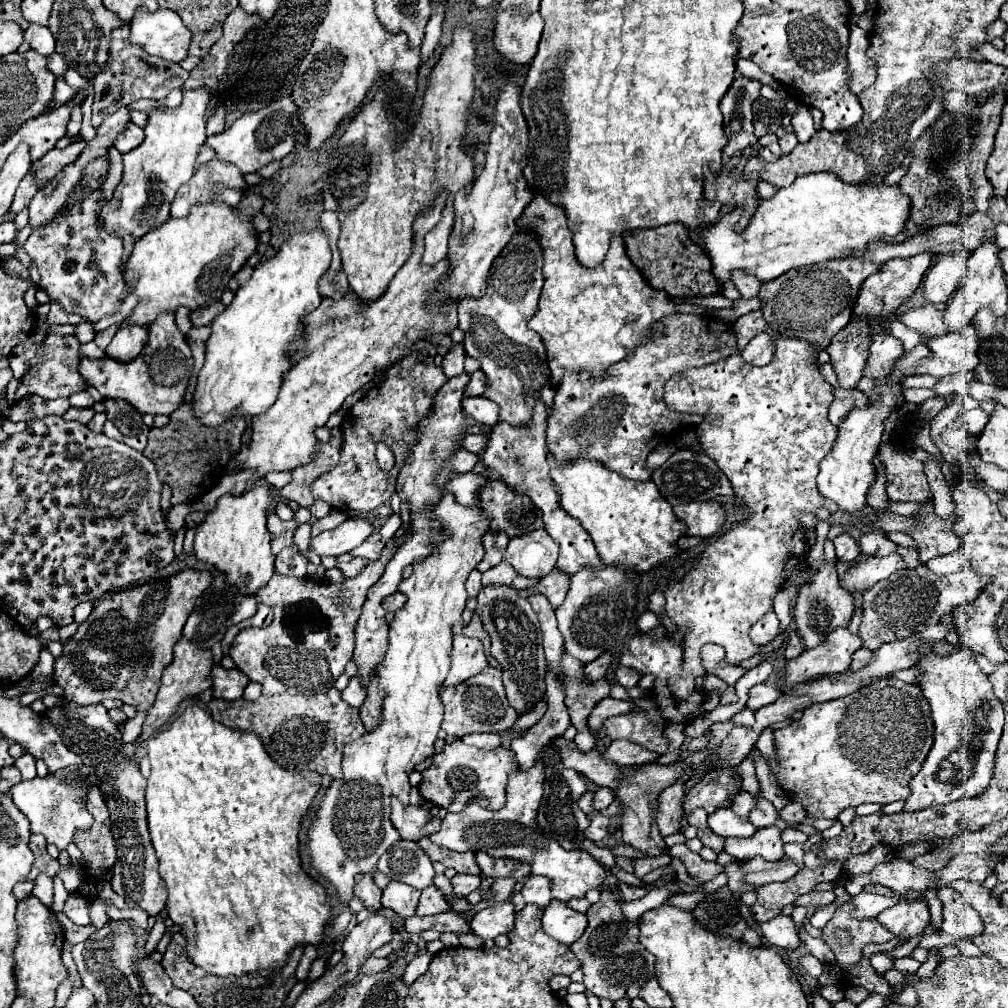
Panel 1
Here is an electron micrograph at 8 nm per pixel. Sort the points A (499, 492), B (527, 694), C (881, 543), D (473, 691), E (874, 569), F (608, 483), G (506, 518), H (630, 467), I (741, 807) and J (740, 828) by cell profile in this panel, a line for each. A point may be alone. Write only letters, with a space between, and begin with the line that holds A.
A G
B
C
D
E
F
H
I
J

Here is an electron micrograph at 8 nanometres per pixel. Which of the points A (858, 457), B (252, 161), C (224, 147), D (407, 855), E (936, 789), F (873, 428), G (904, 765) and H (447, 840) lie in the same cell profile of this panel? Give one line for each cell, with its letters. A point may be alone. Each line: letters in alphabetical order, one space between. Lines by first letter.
A F
B C
D
E
G
H

